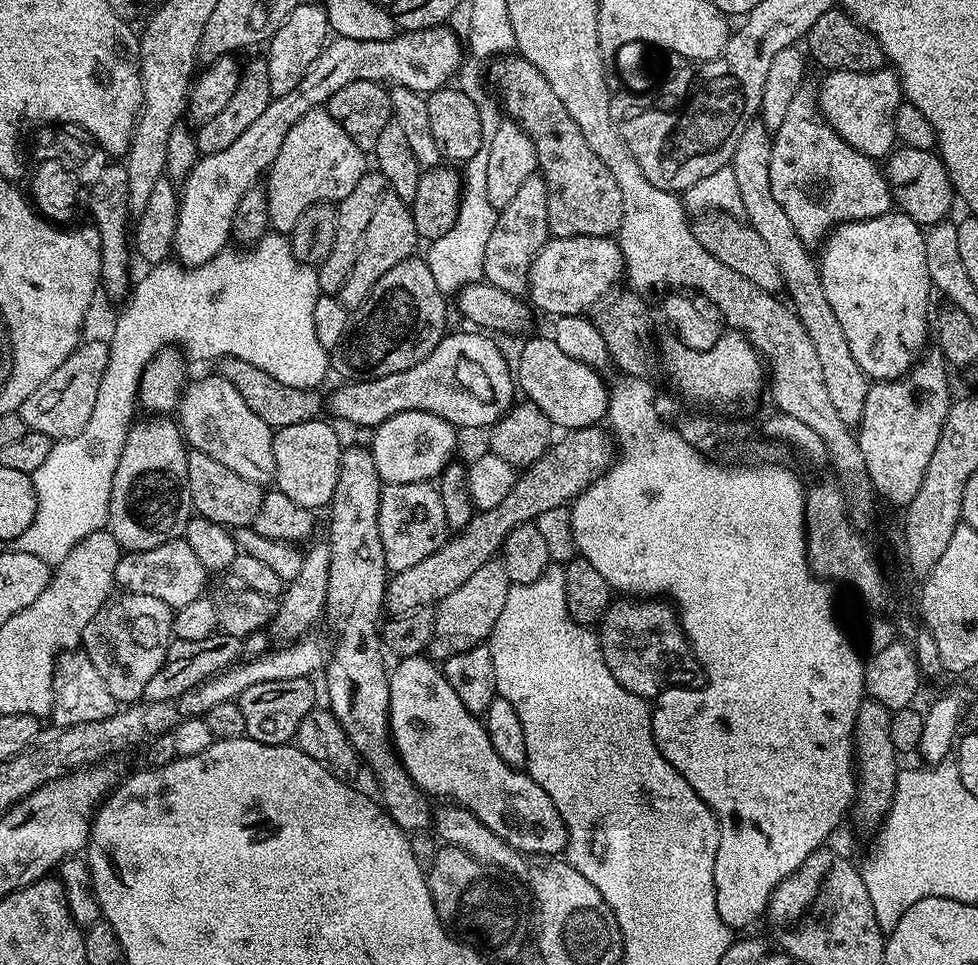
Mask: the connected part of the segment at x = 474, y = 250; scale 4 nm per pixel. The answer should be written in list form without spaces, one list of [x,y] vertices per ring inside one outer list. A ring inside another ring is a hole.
[[[474,154],[474,158],[470,158],[463,165],[460,209],[454,226],[450,226],[450,230],[446,230],[442,238],[427,245],[426,259],[430,274],[434,274],[434,282],[438,282],[445,294],[459,293],[466,285],[484,280],[486,242],[490,239],[498,215],[498,210],[486,195],[486,162],[490,162],[490,156]]]

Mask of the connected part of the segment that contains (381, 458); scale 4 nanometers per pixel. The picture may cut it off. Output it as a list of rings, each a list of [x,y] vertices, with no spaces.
[[[410,410],[402,414],[394,414],[386,422],[382,422],[371,433],[370,451],[374,458],[374,466],[378,466],[378,474],[384,484],[401,484],[402,482],[435,481],[440,471],[447,464],[453,463],[456,452],[457,429],[450,422],[438,418],[438,414],[430,414],[422,410]]]

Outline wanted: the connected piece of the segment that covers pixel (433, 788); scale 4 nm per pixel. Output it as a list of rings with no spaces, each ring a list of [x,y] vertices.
[[[424,654],[405,656],[395,663],[396,665],[391,665],[388,674],[389,731],[396,755],[404,763],[404,769],[420,791],[432,798],[445,796],[448,799],[445,801],[470,810],[518,853],[532,858],[559,857],[568,847],[568,831],[562,822],[562,814],[558,814],[558,806],[550,802],[550,794],[546,794],[546,790],[542,790],[542,786],[538,786],[538,782],[534,782],[527,771],[511,768],[509,764],[502,762],[502,758],[498,758],[498,750],[490,746],[490,738],[483,723],[470,710],[466,710],[466,706],[462,706],[458,694],[454,694],[454,686],[450,686],[444,676],[443,667]]]

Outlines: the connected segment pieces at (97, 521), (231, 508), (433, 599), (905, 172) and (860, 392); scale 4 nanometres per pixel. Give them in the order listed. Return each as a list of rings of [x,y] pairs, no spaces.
[[[269,234],[262,237],[254,245],[245,247],[243,250],[236,250],[240,252],[232,251],[225,250],[220,252],[214,258],[210,258],[210,262],[206,262],[197,268],[186,268],[176,262],[157,264],[149,267],[147,269],[148,273],[137,284],[135,281],[134,287],[130,292],[130,297],[132,296],[132,298],[129,300],[128,306],[121,312],[120,317],[117,318],[116,325],[112,328],[112,340],[109,339],[107,341],[108,361],[106,362],[106,374],[102,374],[102,386],[98,386],[98,398],[94,398],[94,410],[90,414],[90,422],[86,422],[86,430],[82,430],[82,434],[78,434],[74,438],[55,441],[50,454],[46,454],[46,462],[42,462],[42,466],[38,466],[38,470],[34,470],[30,474],[32,485],[34,486],[34,494],[36,495],[36,513],[34,514],[34,522],[31,526],[15,540],[15,551],[34,554],[34,558],[42,558],[42,562],[46,562],[49,566],[55,566],[61,564],[66,558],[66,554],[70,554],[70,550],[74,550],[74,546],[78,546],[78,542],[86,539],[91,532],[101,531],[107,525],[108,503],[110,502],[114,470],[118,466],[118,458],[124,449],[124,443],[128,437],[128,429],[134,423],[132,407],[135,409],[138,404],[140,379],[144,373],[144,368],[148,365],[148,361],[155,358],[163,348],[179,346],[189,357],[192,355],[196,360],[213,360],[213,362],[219,362],[225,356],[233,356],[234,358],[240,358],[242,362],[250,362],[258,370],[264,370],[266,374],[270,374],[270,378],[278,378],[278,382],[282,382],[286,386],[315,389],[321,387],[320,383],[323,382],[324,375],[330,372],[330,352],[329,349],[322,346],[322,342],[318,342],[318,334],[314,334],[314,302],[318,302],[318,298],[322,295],[317,269],[311,264],[300,264],[298,258],[294,258],[291,239],[284,234]]]
[[[195,450],[188,453],[186,478],[190,482],[190,498],[195,515],[204,516],[210,522],[222,524],[229,530],[246,528],[254,522],[254,518],[258,514],[258,506],[262,506],[265,494],[265,489],[261,485],[246,482],[246,478],[234,474],[234,470],[226,470],[226,466],[222,466],[222,462],[214,462],[214,458],[210,458],[210,454],[202,454]]]
[[[603,427],[577,428],[561,436],[564,437],[561,440],[559,437],[549,447],[545,456],[531,467],[523,469],[522,475],[510,490],[510,494],[506,494],[506,498],[502,498],[502,502],[498,506],[494,506],[494,510],[477,511],[473,515],[472,521],[459,534],[449,538],[438,551],[422,558],[422,562],[418,562],[418,566],[410,566],[404,572],[395,573],[389,579],[388,589],[384,592],[384,602],[387,611],[392,611],[393,617],[406,616],[409,612],[435,606],[442,598],[446,598],[446,594],[454,594],[454,590],[458,590],[458,586],[462,586],[462,582],[466,582],[466,578],[470,578],[470,574],[474,574],[474,570],[478,570],[478,566],[493,559],[503,549],[506,538],[515,528],[539,521],[539,516],[544,516],[547,512],[562,507],[563,504],[564,507],[571,505],[572,501],[577,500],[598,477],[603,476],[612,467],[614,440]]]
[[[897,147],[892,155],[887,157],[883,170],[884,177],[892,188],[895,207],[908,215],[915,224],[931,226],[949,219],[948,211],[952,208],[952,200],[954,201],[952,183],[946,166],[935,151]]]
[[[753,122],[742,130],[742,138],[738,138],[738,146],[732,155],[731,168],[738,178],[739,193],[742,194],[743,215],[747,223],[758,230],[770,249],[770,255],[784,279],[783,291],[788,292],[787,299],[797,318],[806,326],[806,334],[810,334],[810,342],[814,342],[814,351],[822,365],[822,379],[826,381],[826,391],[830,394],[830,403],[834,411],[842,417],[842,422],[850,426],[859,425],[862,410],[866,410],[866,394],[870,387],[868,376],[858,366],[854,354],[850,351],[850,342],[846,342],[846,334],[830,302],[826,302],[826,290],[822,290],[820,269],[817,261],[810,253],[809,245],[798,238],[798,230],[794,230],[794,222],[790,222],[786,210],[778,206],[778,198],[774,198],[774,190],[770,190],[770,154],[772,153],[772,136],[767,128],[759,122]]]

